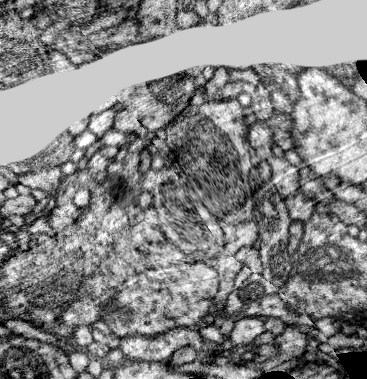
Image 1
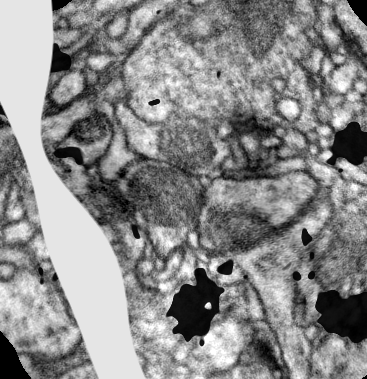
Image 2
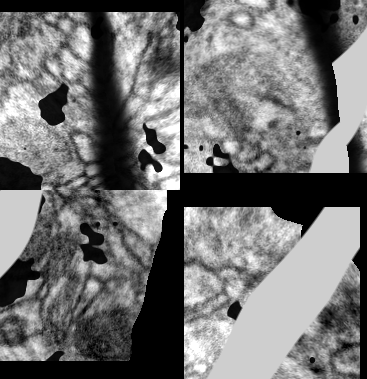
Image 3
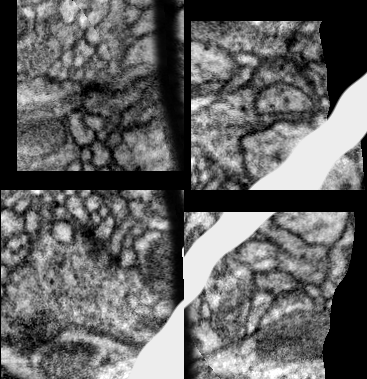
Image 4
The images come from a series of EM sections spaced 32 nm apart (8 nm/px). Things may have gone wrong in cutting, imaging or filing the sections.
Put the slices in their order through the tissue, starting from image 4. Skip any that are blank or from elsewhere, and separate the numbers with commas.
4, 3, 2, 1

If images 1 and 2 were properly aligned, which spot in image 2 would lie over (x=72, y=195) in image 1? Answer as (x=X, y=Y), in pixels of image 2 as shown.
(x=301, y=108)

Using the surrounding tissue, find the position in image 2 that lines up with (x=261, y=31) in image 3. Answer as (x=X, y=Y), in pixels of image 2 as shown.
(x=263, y=84)

